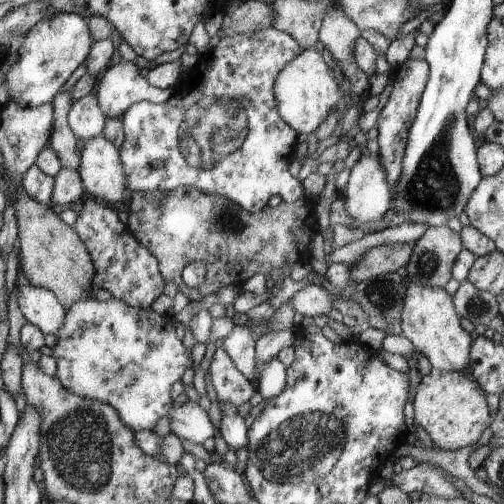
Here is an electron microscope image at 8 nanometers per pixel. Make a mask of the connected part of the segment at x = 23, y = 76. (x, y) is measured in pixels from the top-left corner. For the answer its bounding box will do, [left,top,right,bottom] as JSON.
[5,13,93,107]

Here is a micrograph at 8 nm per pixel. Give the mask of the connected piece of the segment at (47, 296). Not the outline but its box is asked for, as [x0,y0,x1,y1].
[17,285,67,335]

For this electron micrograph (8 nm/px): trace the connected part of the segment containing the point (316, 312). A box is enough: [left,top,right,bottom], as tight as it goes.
[290,283,333,319]

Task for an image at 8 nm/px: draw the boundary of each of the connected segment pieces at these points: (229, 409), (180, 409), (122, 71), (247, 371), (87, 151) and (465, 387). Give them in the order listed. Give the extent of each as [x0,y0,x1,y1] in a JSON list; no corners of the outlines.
[[219,403,249,451],[168,400,217,445],[94,60,175,118],[223,325,255,382],[78,134,126,204],[413,368,492,451]]

